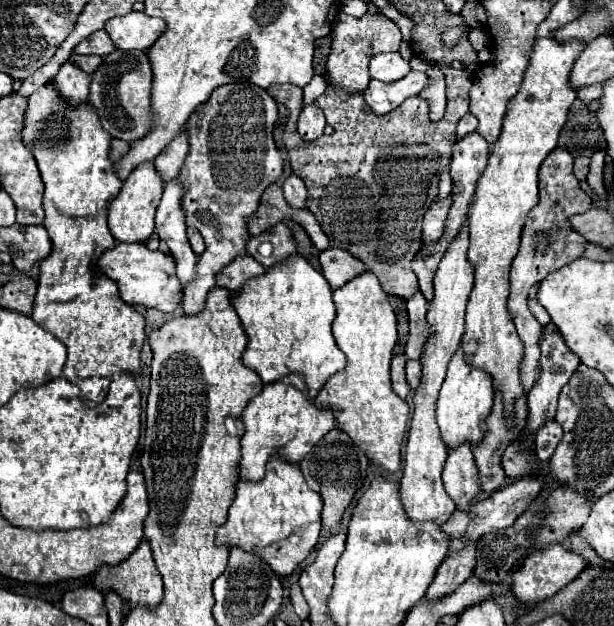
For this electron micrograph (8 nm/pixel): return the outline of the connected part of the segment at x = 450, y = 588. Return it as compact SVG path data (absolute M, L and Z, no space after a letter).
M467 543L459 553L449 555L441 563L433 583L425 593L427 601L437 603L439 599L451 595L461 583L467 581L467 577L473 575L473 567L475 567L475 543Z

